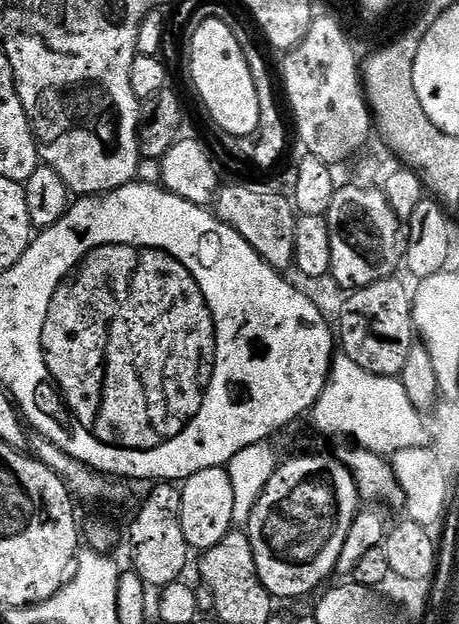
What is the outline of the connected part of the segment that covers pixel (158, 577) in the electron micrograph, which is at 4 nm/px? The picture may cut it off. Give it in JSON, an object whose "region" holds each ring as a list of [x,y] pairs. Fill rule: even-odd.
{"region":[[[159,482],[155,488],[143,500],[135,521],[131,524],[131,560],[133,570],[143,580],[144,585],[152,589],[161,590],[166,584],[174,584],[180,579],[179,576],[187,568],[187,555],[189,549],[185,542],[185,534],[181,530],[181,491],[174,483]]]}

